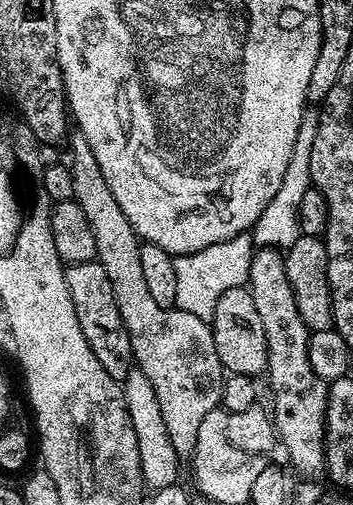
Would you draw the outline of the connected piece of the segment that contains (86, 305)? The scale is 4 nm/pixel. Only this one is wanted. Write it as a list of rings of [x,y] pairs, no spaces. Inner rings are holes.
[[[97,259],[69,265],[66,268],[66,281],[68,294],[72,294],[72,306],[76,310],[76,322],[80,322],[80,330],[84,330],[88,346],[92,346],[92,354],[100,358],[100,366],[104,366],[104,370],[108,370],[114,380],[125,380],[135,367],[132,342],[120,318],[120,310],[116,310],[116,294],[112,294],[112,282],[108,282],[104,266]]]

